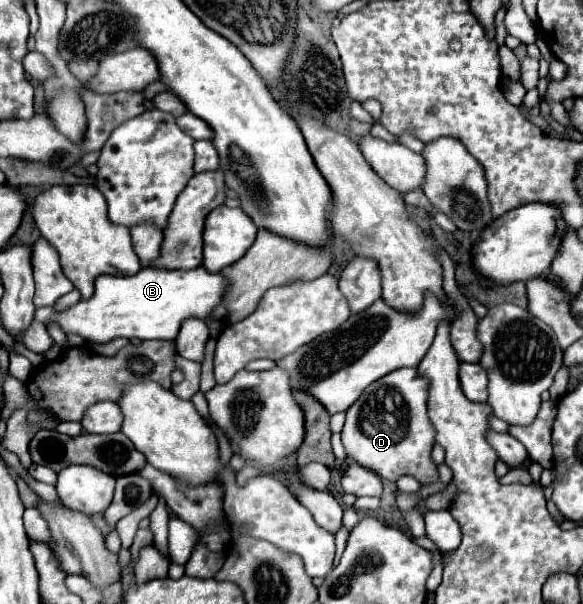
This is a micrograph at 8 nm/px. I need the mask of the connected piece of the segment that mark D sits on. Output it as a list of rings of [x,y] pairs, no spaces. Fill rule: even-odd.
[[[404,367],[384,375],[366,387],[346,413],[342,443],[350,459],[378,473],[382,479],[396,481],[400,475],[412,475],[422,485],[438,479],[436,465],[430,459],[434,447],[434,427],[426,415],[426,387],[430,381],[416,367]]]

